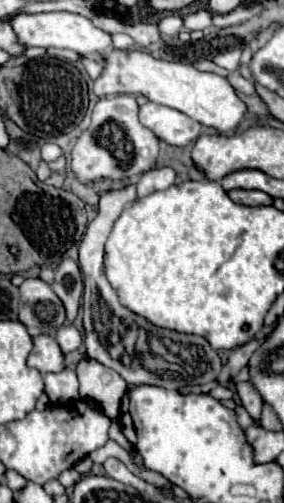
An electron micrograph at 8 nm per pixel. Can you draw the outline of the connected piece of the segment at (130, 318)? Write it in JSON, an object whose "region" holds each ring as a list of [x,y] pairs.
{"region":[[[135,185],[121,189],[109,189],[99,193],[99,209],[95,219],[87,225],[79,247],[79,267],[83,273],[85,295],[83,295],[83,325],[85,325],[85,347],[87,355],[105,367],[115,369],[125,377],[127,385],[159,385],[165,389],[197,387],[217,381],[223,363],[217,351],[205,337],[169,331],[149,323],[145,317],[123,307],[105,277],[105,243],[117,221],[119,213],[137,201]]]}

